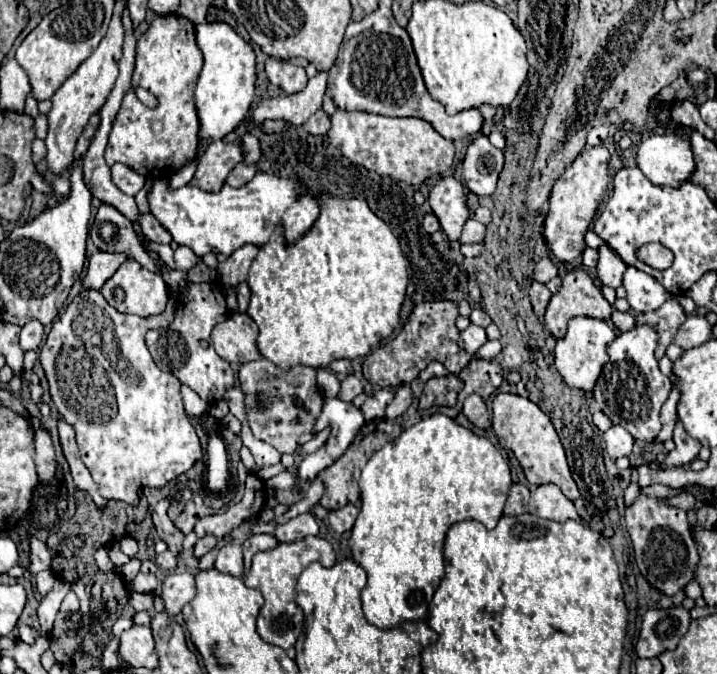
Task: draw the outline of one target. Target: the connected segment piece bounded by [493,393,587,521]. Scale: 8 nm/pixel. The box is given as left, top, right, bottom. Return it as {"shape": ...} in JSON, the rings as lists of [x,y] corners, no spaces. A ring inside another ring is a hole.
{"shape":[[[497,393],[497,397],[493,399],[493,429],[499,443],[505,449],[513,451],[513,455],[521,463],[523,473],[531,485],[545,485],[545,483],[557,485],[563,491],[563,495],[575,503],[579,515],[587,521],[583,497],[579,495],[579,489],[571,477],[559,435],[551,419],[533,401],[523,399],[519,395],[511,395],[511,393]]]}

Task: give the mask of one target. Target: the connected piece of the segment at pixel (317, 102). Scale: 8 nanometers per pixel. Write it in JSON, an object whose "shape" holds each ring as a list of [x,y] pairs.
{"shape":[[[321,71],[307,81],[307,87],[303,91],[261,101],[253,113],[255,123],[263,123],[265,119],[277,119],[299,127],[321,107],[325,89],[327,89],[327,73]]]}

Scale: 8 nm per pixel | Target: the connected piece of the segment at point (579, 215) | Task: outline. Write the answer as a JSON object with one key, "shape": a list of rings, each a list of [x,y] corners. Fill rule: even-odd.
{"shape":[[[603,145],[585,149],[555,181],[555,185],[551,189],[549,211],[547,211],[545,229],[543,229],[545,241],[547,241],[549,249],[553,251],[555,259],[569,263],[583,253],[583,249],[585,249],[583,237],[587,233],[587,227],[589,227],[599,203],[603,201],[603,197],[607,193],[607,185],[611,179],[609,177],[609,159],[611,159],[611,153]]]}

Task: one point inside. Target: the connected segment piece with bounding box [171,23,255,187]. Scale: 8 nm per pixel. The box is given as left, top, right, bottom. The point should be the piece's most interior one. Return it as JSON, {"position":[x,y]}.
{"position":[225,88]}

